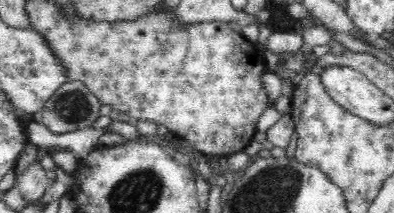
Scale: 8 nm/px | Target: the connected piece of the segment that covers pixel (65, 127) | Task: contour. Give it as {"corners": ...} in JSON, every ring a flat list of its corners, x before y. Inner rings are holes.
{"corners":[[67,81,40,110,41,123,57,135,89,128,99,117,100,106,97,96,83,83]]}

